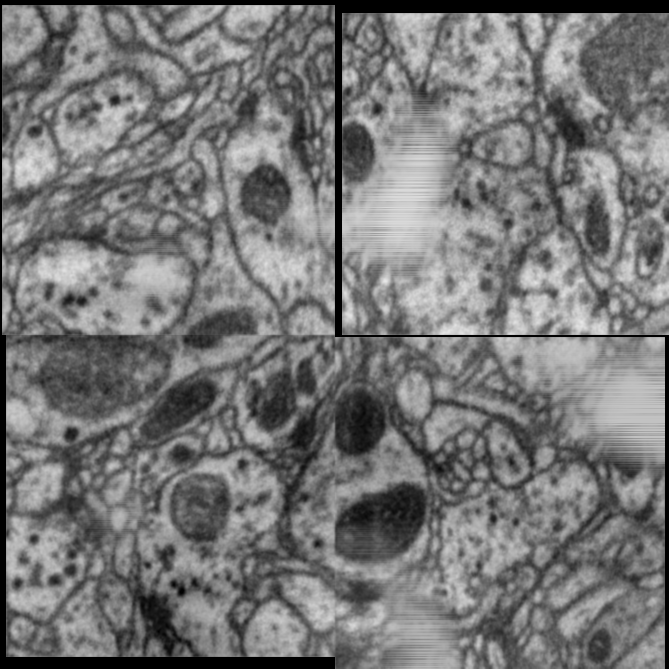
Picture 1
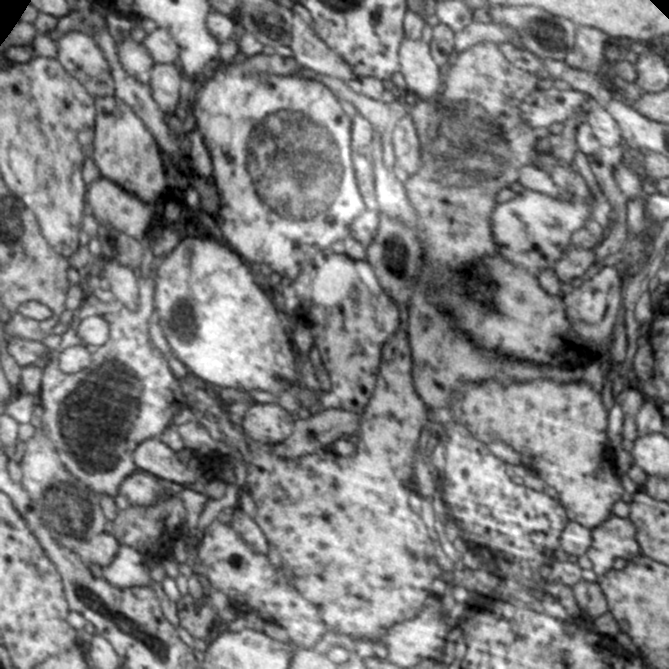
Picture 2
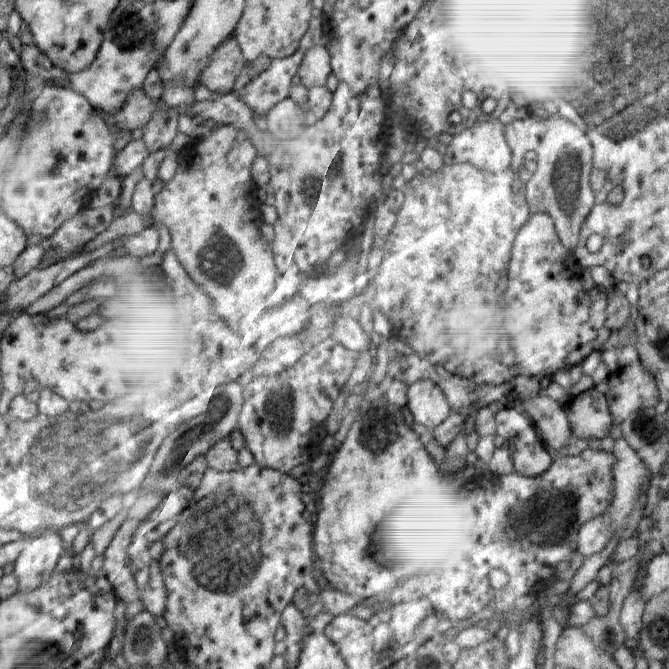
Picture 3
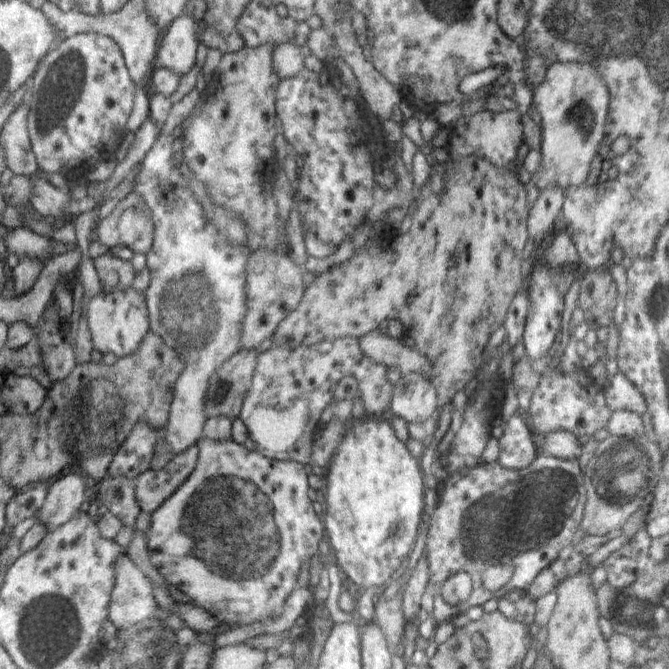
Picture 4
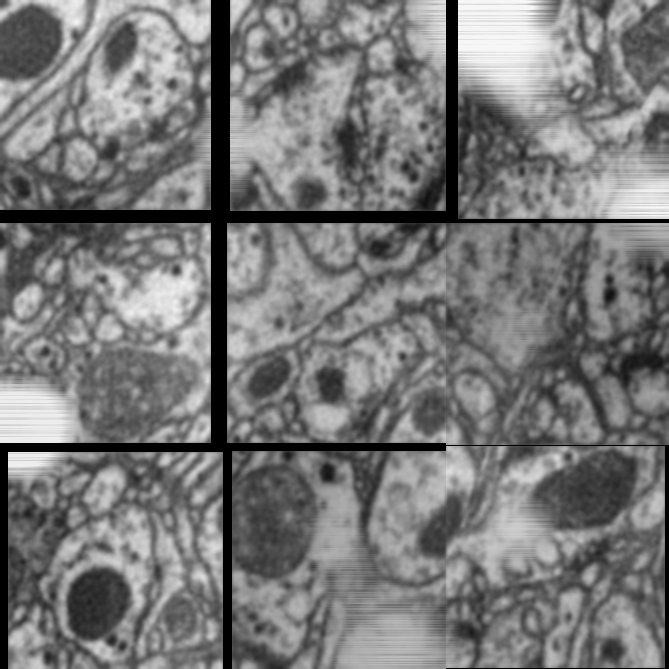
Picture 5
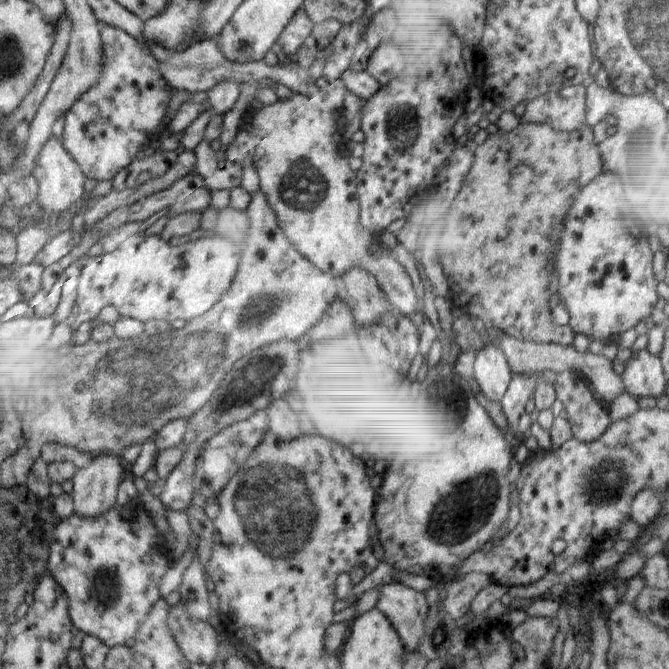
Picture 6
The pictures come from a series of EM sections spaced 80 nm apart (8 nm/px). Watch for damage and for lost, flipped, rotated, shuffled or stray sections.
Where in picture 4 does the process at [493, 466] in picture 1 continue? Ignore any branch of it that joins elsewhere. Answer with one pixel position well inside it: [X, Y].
[517, 452]

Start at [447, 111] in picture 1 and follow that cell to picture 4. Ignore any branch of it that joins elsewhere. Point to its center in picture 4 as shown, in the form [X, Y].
[434, 21]

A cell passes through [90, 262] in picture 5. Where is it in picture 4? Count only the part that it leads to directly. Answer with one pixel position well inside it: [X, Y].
[116, 323]

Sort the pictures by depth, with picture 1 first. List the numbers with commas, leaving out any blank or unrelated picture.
1, 6, 3, 5, 2, 4

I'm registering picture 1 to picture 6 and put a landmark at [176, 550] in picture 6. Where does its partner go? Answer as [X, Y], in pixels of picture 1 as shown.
[114, 535]

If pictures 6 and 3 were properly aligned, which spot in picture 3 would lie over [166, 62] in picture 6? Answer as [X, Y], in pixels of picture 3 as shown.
[100, 112]

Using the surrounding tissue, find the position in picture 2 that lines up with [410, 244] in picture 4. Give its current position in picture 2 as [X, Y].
[398, 506]

